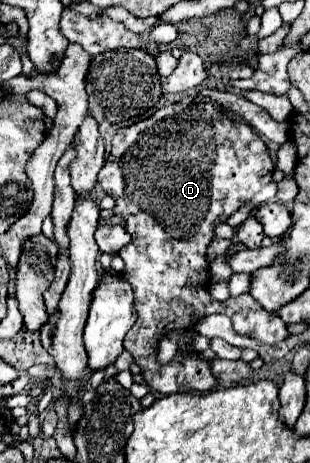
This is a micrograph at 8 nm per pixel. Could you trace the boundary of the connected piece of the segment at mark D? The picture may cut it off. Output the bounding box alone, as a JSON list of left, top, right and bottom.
[99,104,289,394]

